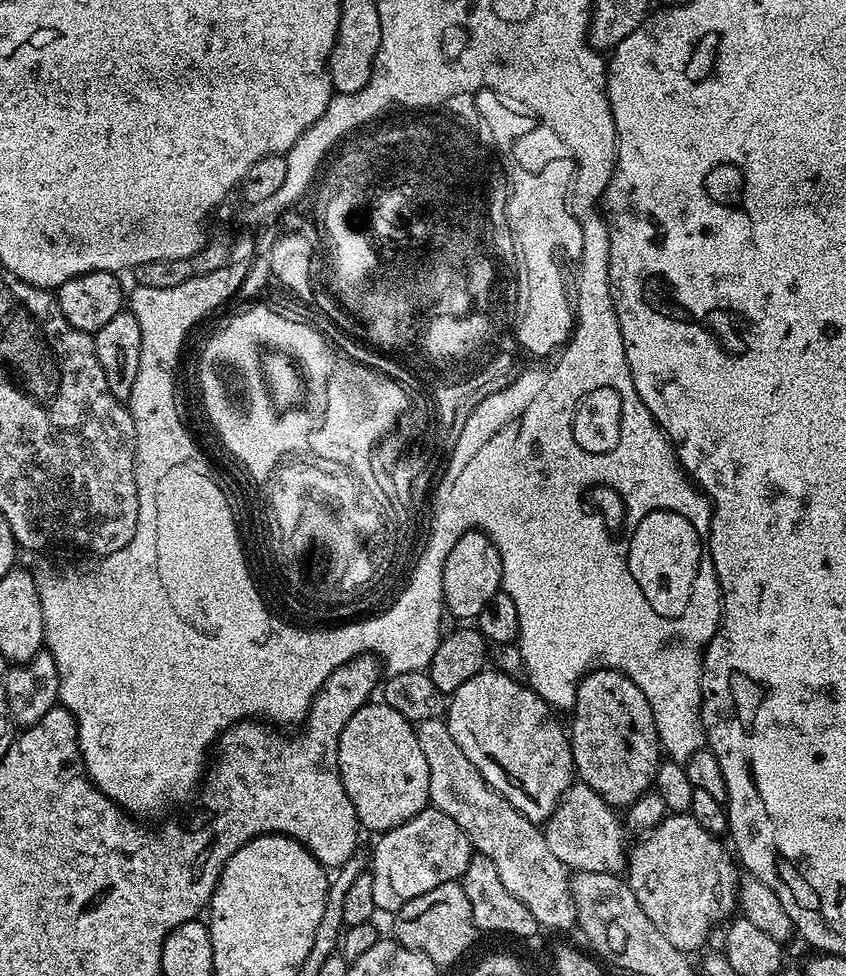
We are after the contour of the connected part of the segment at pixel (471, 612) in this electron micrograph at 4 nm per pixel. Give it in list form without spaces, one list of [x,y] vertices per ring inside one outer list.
[[[467,532],[454,542],[454,550],[450,550],[450,558],[446,558],[446,566],[442,570],[442,590],[444,591],[443,607],[452,616],[457,616],[460,622],[472,622],[478,614],[482,614],[482,606],[494,598],[496,592],[501,591],[502,558],[492,544],[492,540],[484,532]]]

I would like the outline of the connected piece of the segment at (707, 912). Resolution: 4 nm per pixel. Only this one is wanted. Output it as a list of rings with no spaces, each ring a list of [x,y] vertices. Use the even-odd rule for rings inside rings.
[[[669,814],[637,840],[640,841],[633,848],[631,845],[626,856],[626,879],[630,890],[634,890],[634,898],[638,898],[638,906],[666,934],[670,946],[685,954],[692,954],[695,948],[703,949],[712,928],[723,925],[737,911],[737,861],[717,837],[694,822],[691,814]]]

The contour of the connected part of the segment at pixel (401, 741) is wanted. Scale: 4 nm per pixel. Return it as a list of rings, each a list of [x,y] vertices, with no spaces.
[[[366,703],[356,711],[354,718],[350,718],[350,722],[346,722],[338,742],[338,770],[342,786],[354,806],[354,814],[360,819],[361,829],[368,831],[369,828],[375,834],[383,834],[402,826],[414,818],[414,814],[429,807],[430,766],[426,766],[422,746],[418,746],[413,721],[402,718],[402,714],[388,704]]]

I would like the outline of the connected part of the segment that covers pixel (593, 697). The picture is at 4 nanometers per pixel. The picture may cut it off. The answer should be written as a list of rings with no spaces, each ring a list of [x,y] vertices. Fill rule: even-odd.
[[[593,668],[576,687],[576,707],[571,709],[570,716],[574,772],[586,786],[590,786],[590,790],[598,793],[613,809],[624,810],[653,787],[656,771],[662,763],[660,735],[656,732],[654,714],[646,694],[642,694],[630,678],[613,668]]]

